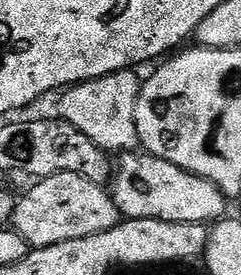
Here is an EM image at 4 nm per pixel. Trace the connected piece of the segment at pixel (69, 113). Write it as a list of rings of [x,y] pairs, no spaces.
[[[133,69],[116,71],[107,77],[92,79],[86,83],[79,83],[75,87],[62,90],[59,95],[59,98],[61,98],[60,118],[66,119],[71,125],[75,125],[75,129],[79,129],[79,133],[91,137],[104,151],[110,153],[136,152],[141,141],[139,129],[137,128],[136,109],[143,82],[142,76],[139,77],[137,74],[138,72]]]

